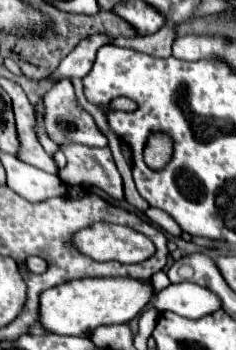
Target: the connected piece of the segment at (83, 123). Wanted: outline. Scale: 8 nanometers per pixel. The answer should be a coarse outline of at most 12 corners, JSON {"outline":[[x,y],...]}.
{"outline":[[70,79],[44,93],[44,127],[58,147],[106,147]]}

